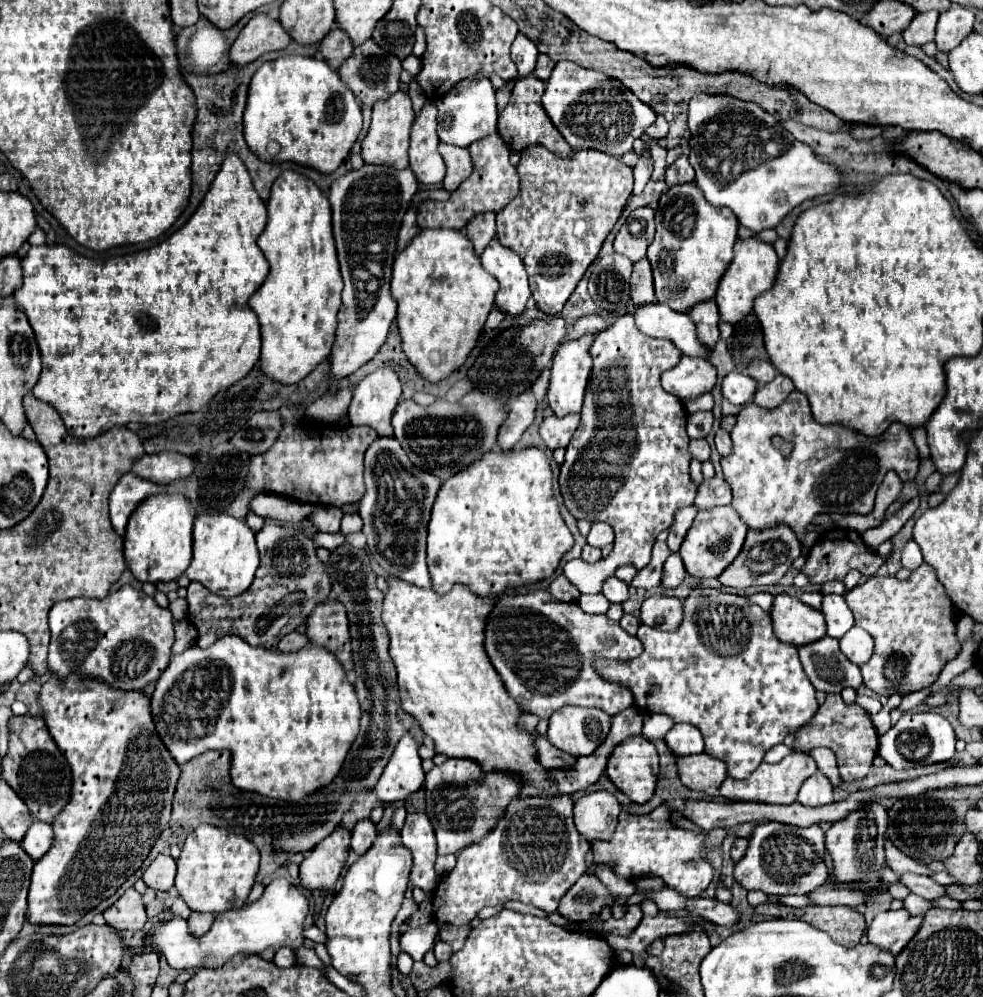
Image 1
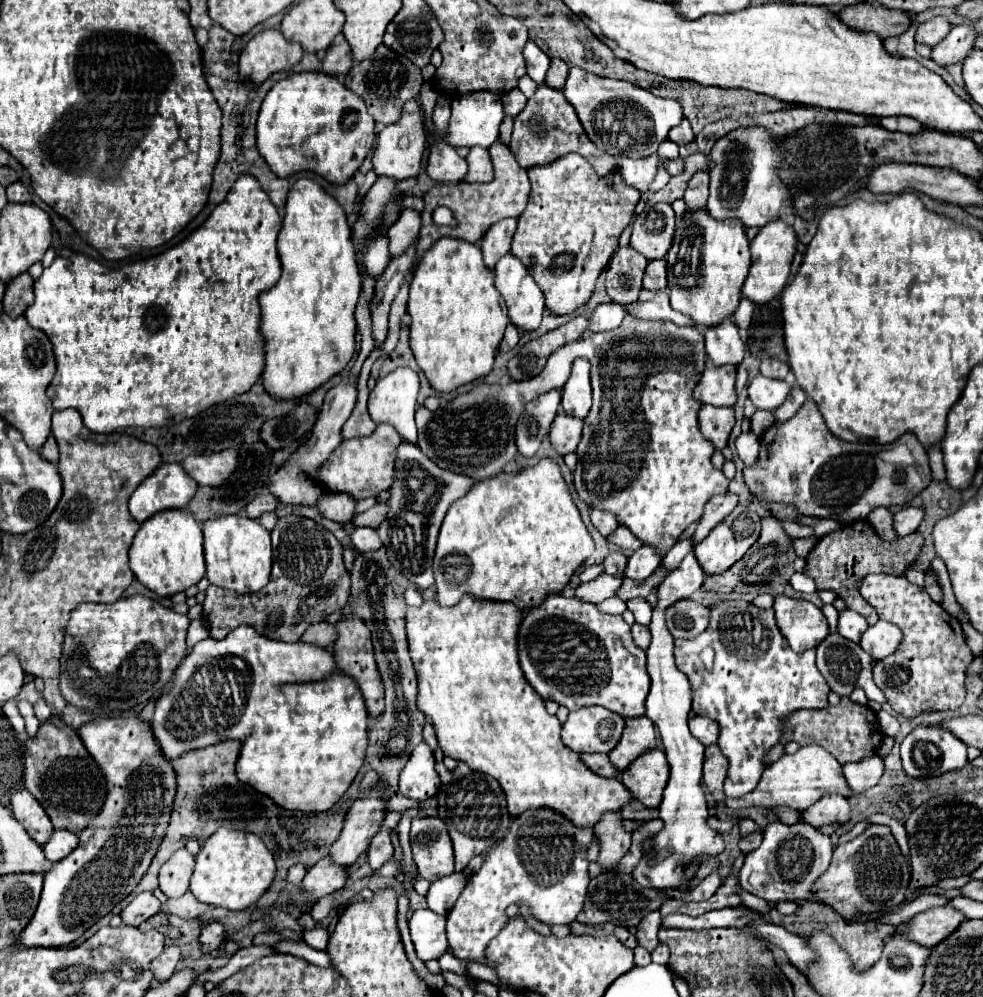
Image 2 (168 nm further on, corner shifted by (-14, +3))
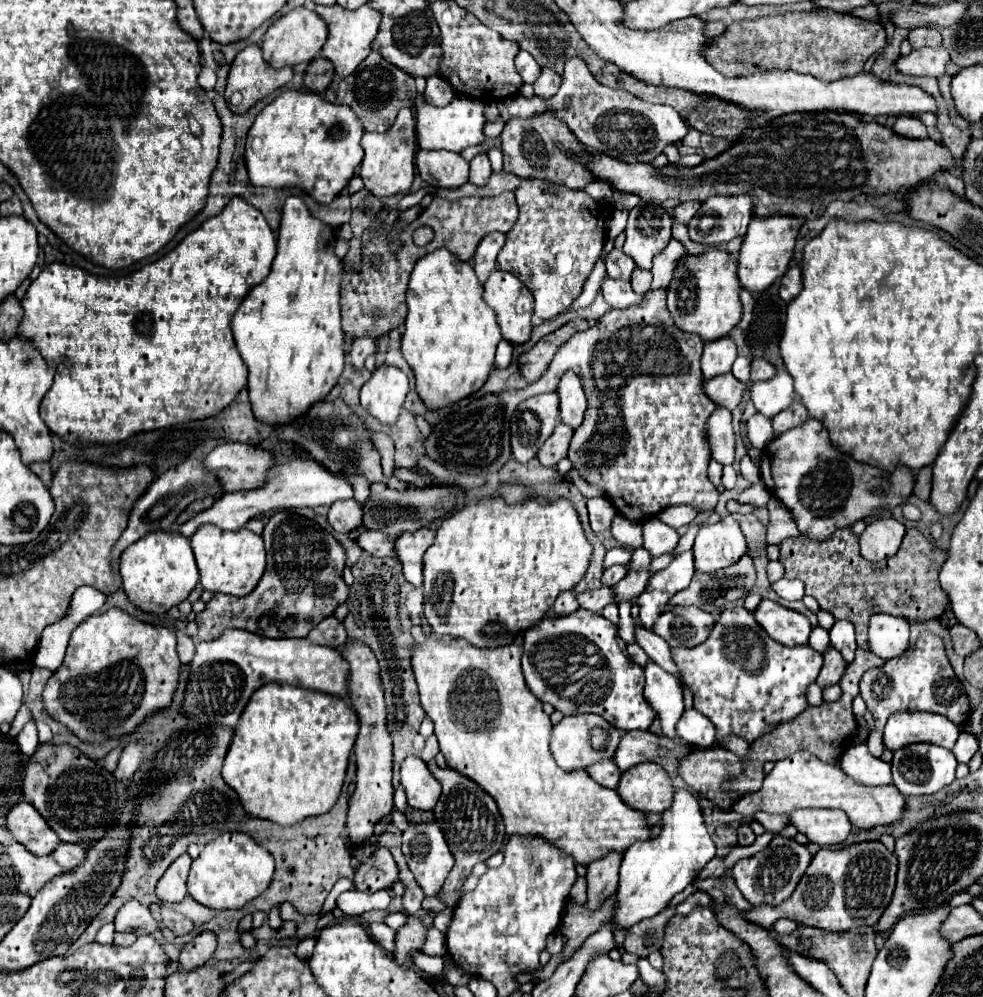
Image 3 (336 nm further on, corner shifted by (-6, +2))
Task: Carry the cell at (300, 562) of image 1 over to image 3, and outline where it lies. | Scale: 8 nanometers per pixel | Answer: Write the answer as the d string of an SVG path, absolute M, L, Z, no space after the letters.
M276 511L268 519L262 537L268 551L266 573L246 597L216 593L206 603L206 609L196 615L200 641L212 641L230 627L246 629L260 637L306 637L316 623L346 601L348 585L342 579L344 549L316 521L296 511Z

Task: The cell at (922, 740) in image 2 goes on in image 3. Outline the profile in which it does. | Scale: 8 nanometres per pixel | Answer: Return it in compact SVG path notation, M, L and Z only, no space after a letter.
M912 743L912 745L906 745L898 751L894 751L894 759L892 759L894 785L904 795L936 793L954 781L956 765L958 765L958 761L952 751L942 749L938 745L932 745L932 743Z

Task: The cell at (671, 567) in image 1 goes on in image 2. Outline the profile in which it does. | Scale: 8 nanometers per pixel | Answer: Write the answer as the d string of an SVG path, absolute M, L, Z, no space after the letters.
M690 552L682 564L668 574L660 586L656 588L658 604L652 612L650 634L652 642L648 648L648 676L650 676L650 694L646 698L646 716L658 726L662 744L666 748L666 758L670 764L670 780L664 790L664 800L660 804L660 818L664 828L652 838L650 856L642 856L636 864L632 878L644 888L672 888L678 890L684 882L684 874L692 864L704 864L706 860L724 852L722 836L708 826L708 806L706 794L700 788L702 780L702 760L704 760L704 744L696 740L688 730L688 714L692 708L692 690L688 678L676 668L672 646L674 638L666 628L666 610L678 600L690 598L696 590L700 590L704 582L704 570L700 568L694 552Z

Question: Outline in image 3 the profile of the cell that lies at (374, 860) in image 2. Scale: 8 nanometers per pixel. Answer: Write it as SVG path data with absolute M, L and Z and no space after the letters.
M378 847L360 867L354 875L354 885L358 891L374 893L380 889L388 889L398 879L398 867L392 859L390 851L384 847Z

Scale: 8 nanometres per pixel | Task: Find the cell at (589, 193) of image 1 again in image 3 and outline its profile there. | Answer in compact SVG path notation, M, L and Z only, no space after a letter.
M522 179L520 187L516 189L516 203L520 209L518 221L506 235L506 245L498 255L498 267L504 271L514 271L514 275L532 291L536 309L534 315L540 319L552 319L558 313L566 311L574 299L582 293L584 281L592 273L596 261L602 255L604 241L606 241L606 219L612 207L592 199L584 189L570 191L556 181L542 181L542 179Z

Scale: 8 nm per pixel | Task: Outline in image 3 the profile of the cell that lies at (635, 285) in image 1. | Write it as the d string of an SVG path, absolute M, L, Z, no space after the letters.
M636 267L636 269L632 271L630 283L632 283L632 289L634 289L634 291L646 293L646 291L650 289L650 283L652 283L652 271L644 271L644 269Z

